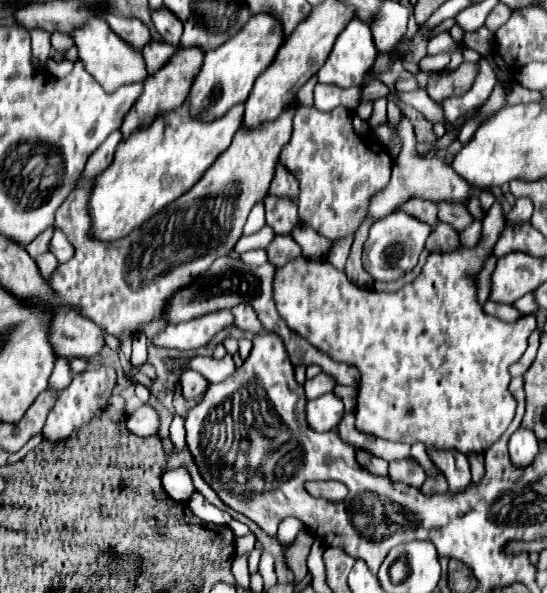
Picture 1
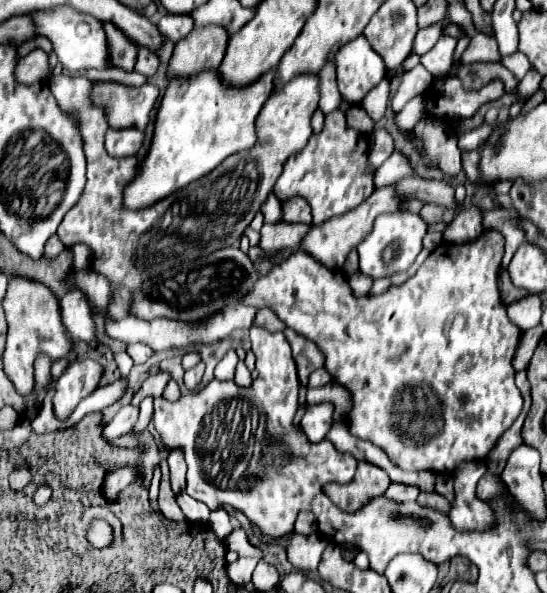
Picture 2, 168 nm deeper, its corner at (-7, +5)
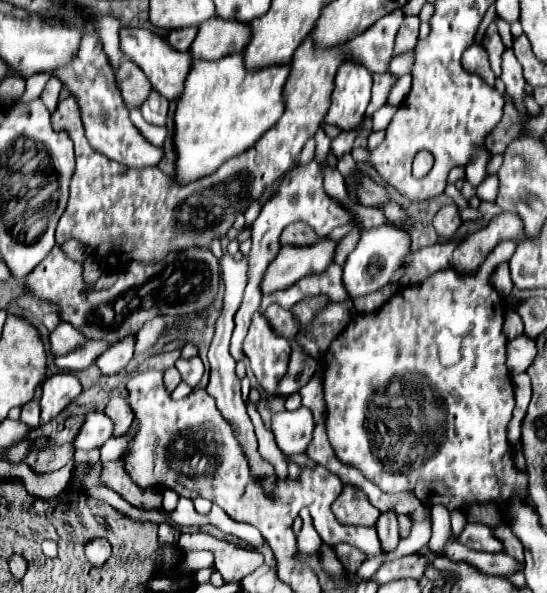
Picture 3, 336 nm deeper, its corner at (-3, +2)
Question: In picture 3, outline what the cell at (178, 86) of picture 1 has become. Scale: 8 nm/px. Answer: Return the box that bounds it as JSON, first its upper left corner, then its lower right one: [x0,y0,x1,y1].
[191,17,251,61]

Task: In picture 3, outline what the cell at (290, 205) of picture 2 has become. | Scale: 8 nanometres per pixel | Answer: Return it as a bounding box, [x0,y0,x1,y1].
[279,223,319,247]

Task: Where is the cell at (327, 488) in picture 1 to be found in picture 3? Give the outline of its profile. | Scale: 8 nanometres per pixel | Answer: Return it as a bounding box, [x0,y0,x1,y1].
[333,485,379,527]

